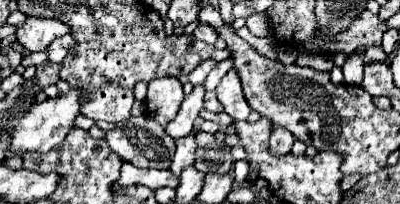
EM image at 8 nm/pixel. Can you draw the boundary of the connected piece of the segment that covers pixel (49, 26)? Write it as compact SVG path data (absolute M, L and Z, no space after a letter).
M28 17L26 23L22 23L16 31L16 37L20 45L24 45L28 51L44 51L56 37L62 37L70 33L70 27L56 19L38 19Z

